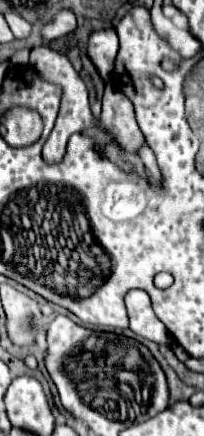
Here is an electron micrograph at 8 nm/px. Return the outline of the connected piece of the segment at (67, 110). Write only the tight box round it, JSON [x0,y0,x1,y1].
[29,47,95,163]

